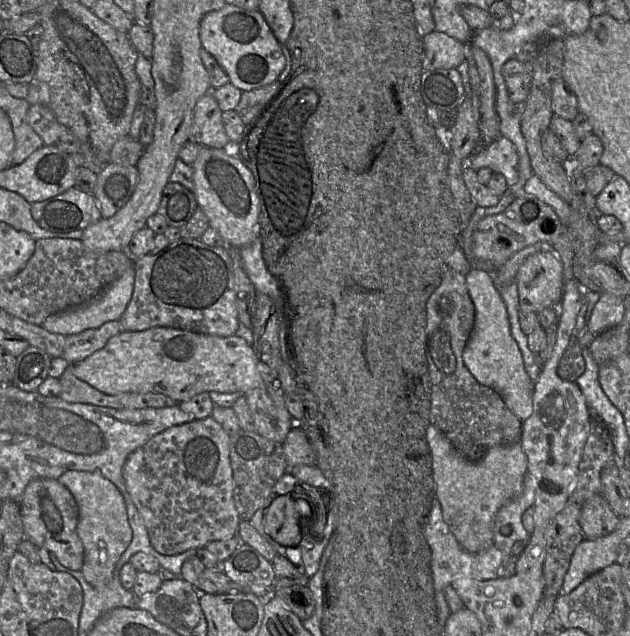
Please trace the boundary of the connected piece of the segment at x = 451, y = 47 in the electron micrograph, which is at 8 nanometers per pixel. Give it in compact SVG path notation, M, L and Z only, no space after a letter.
M436 30L423 36L423 41L425 46L424 71L464 68L468 44Z

